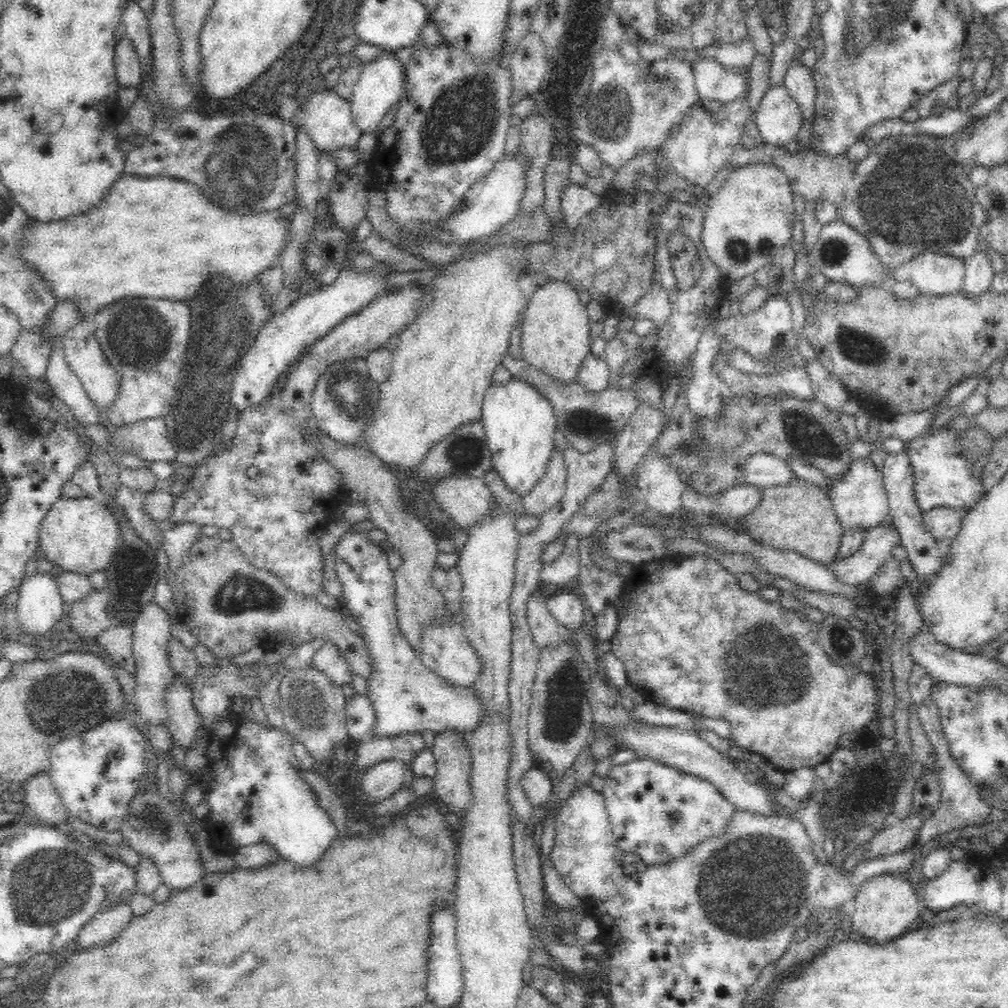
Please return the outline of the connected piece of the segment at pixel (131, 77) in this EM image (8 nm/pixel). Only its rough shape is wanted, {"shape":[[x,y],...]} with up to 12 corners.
{"shape":[[130,42],[116,44],[114,76],[120,86],[142,84]]}

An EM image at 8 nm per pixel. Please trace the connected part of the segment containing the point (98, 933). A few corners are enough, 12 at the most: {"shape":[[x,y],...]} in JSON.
{"shape":[[118,902],[80,930],[76,950],[104,944],[120,934],[134,916]]}

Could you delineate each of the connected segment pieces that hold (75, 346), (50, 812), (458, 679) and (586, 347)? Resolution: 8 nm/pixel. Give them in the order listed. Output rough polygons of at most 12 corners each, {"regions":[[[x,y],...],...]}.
{"regions":[[[94,318],[68,326],[64,360],[104,410],[114,398]],[[48,770],[20,782],[24,804],[44,824],[66,824],[68,812]],[[460,624],[424,634],[422,664],[472,690],[484,658]],[[570,282],[530,290],[522,358],[570,384],[590,354]]]}

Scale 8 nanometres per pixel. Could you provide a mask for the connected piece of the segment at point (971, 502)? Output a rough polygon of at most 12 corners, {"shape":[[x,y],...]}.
{"shape":[[930,424],[904,440],[922,512],[968,512],[984,496],[988,454]]}

